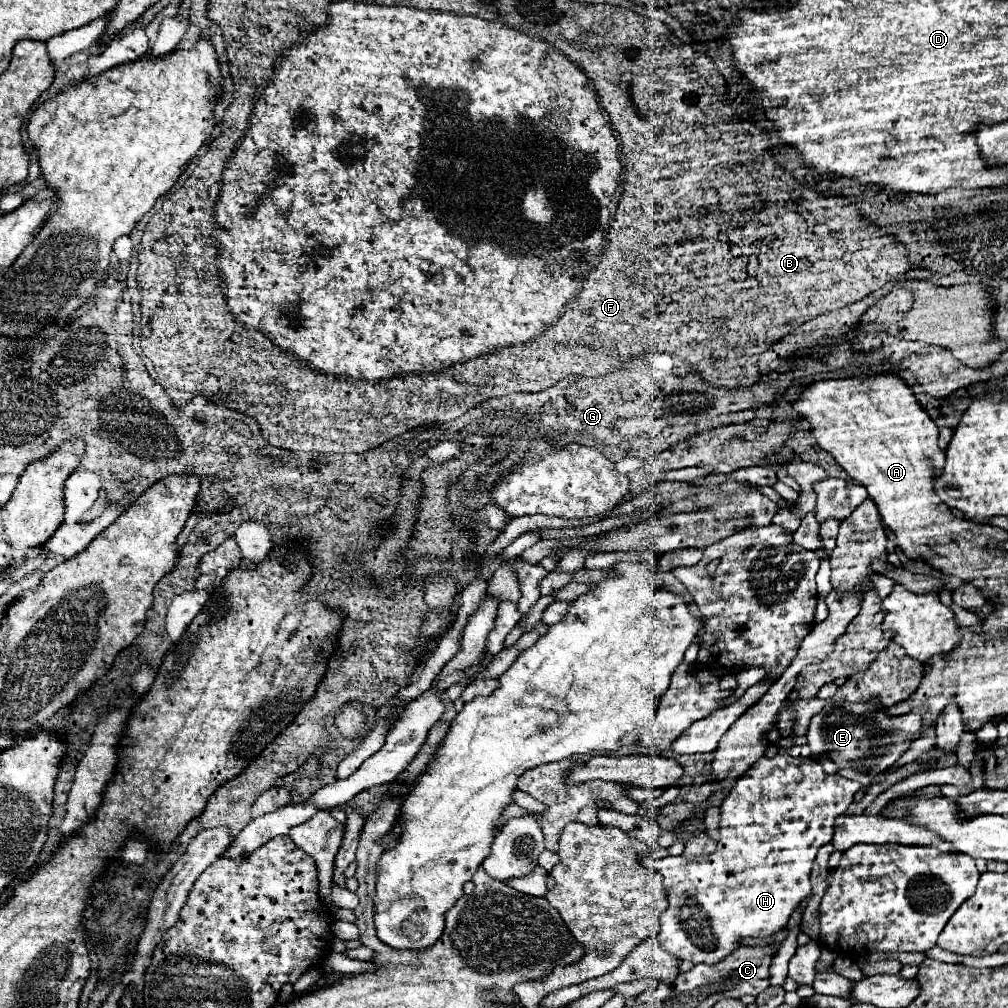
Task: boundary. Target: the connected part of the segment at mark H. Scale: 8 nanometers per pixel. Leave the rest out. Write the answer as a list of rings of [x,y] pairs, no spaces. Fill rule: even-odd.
[[[776,755],[776,757],[772,757],[772,759],[770,759],[770,757],[764,757],[764,759],[760,759],[760,763],[754,763],[754,765],[736,781],[736,787],[734,787],[734,789],[730,791],[730,795],[728,795],[728,799],[732,797],[732,801],[728,801],[728,803],[734,803],[734,801],[740,801],[740,803],[746,803],[746,801],[754,801],[754,803],[768,801],[768,807],[770,807],[770,801],[772,801],[772,805],[774,805],[772,811],[766,811],[766,815],[764,815],[764,811],[752,811],[752,815],[748,815],[748,811],[746,811],[746,813],[740,813],[740,809],[736,809],[736,813],[732,813],[732,815],[722,813],[722,825],[720,825],[720,829],[718,829],[720,839],[718,839],[718,845],[716,845],[716,851],[714,851],[714,853],[696,855],[696,857],[690,857],[690,859],[684,857],[684,855],[676,855],[676,857],[674,857],[674,855],[666,855],[666,857],[662,857],[662,859],[652,859],[650,855],[642,855],[642,857],[640,857],[640,863],[642,863],[644,867],[652,867],[652,871],[662,873],[662,877],[664,877],[664,887],[666,887],[666,891],[668,891],[668,897],[666,897],[666,899],[668,899],[668,907],[666,907],[666,911],[662,911],[660,931],[658,931],[658,941],[660,941],[662,949],[668,951],[670,955],[678,957],[678,959],[688,959],[688,961],[692,961],[692,963],[718,963],[720,959],[724,959],[728,953],[732,953],[732,951],[738,947],[738,941],[740,941],[742,937],[764,937],[764,935],[768,935],[768,933],[772,933],[772,931],[780,931],[780,927],[784,927],[784,925],[788,923],[792,911],[810,895],[810,869],[812,869],[812,861],[814,861],[818,849],[820,849],[822,845],[826,845],[826,843],[832,841],[834,817],[836,817],[838,813],[844,813],[844,811],[848,809],[848,805],[852,803],[852,797],[854,797],[860,789],[862,789],[862,785],[858,782],[844,779],[844,777],[840,777],[840,775],[828,775],[828,773],[822,769],[822,763],[816,761],[814,757]],[[794,789],[802,789],[802,801],[800,801],[796,807],[792,807],[792,809],[780,807],[780,805],[784,805],[784,803],[796,803],[796,801],[794,801],[794,799],[796,799],[796,797],[794,797],[796,793],[792,793]]]

